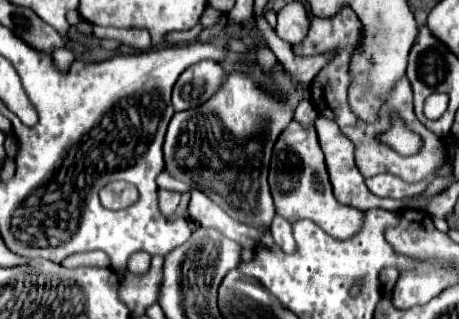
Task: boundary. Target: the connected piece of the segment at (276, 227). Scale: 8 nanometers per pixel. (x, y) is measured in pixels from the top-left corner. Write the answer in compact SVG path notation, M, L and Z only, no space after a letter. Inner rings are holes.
M275 215L273 223L271 223L271 235L273 235L273 241L275 241L283 251L287 251L287 253L295 251L295 239L293 239L291 225L289 225L283 217Z

